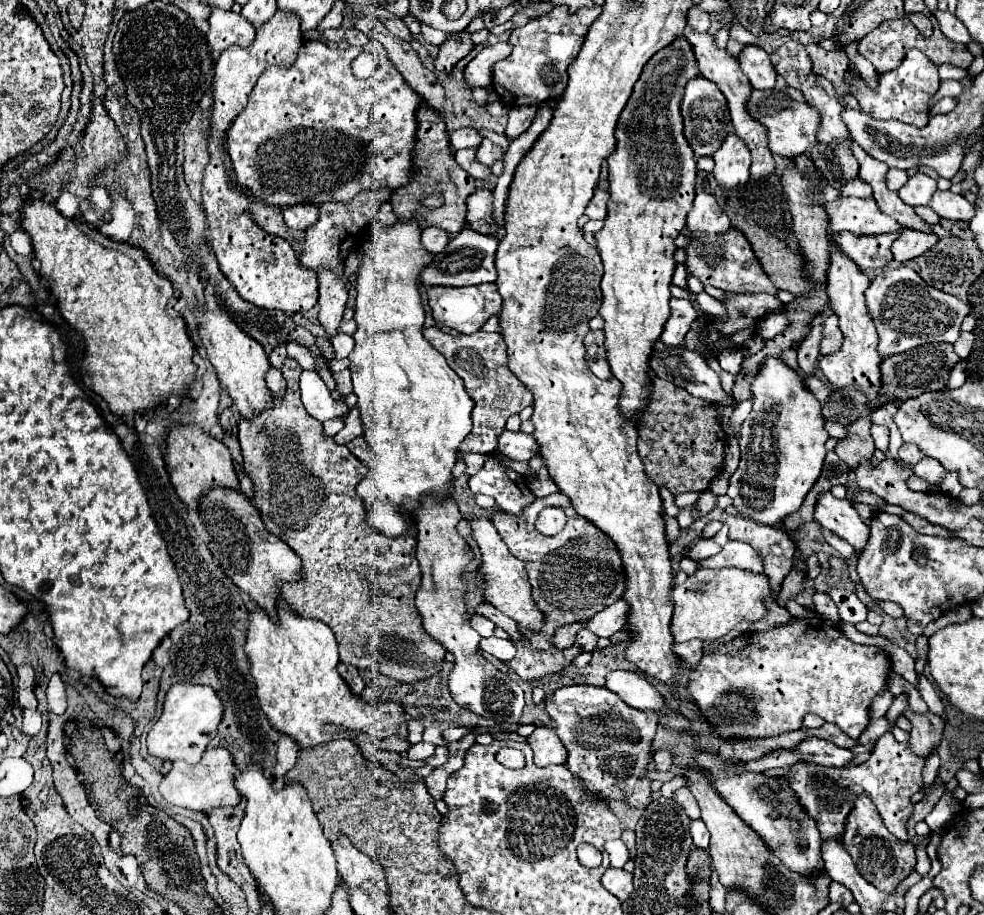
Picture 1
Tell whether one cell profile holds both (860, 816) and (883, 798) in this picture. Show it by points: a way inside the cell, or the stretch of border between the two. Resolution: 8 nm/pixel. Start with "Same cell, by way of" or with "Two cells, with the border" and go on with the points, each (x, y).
Two cells, with the border (840, 838), (845, 832), (847, 817), (851, 814), (854, 804), (861, 795), (864, 795), (875, 804), (884, 826), (897, 839), (904, 842), (911, 841)

